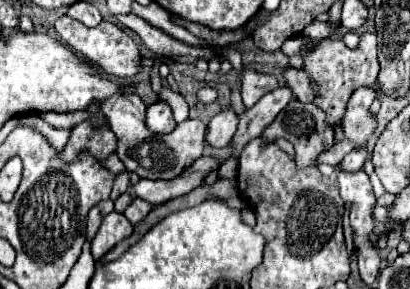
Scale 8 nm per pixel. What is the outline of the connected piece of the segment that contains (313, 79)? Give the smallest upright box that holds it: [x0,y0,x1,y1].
[285,34,379,126]

